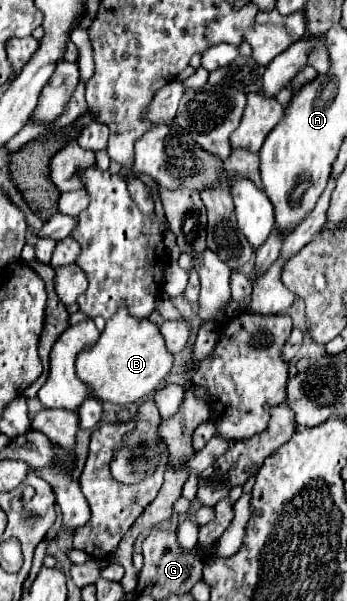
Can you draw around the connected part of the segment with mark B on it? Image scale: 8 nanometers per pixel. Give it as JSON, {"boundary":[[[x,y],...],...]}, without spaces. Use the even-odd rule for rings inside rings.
{"boundary":[[[117,312],[111,320],[107,320],[99,340],[79,352],[75,366],[77,378],[87,384],[93,398],[111,404],[131,404],[157,390],[173,366],[173,356],[167,352],[157,324],[133,318],[129,312]]]}

